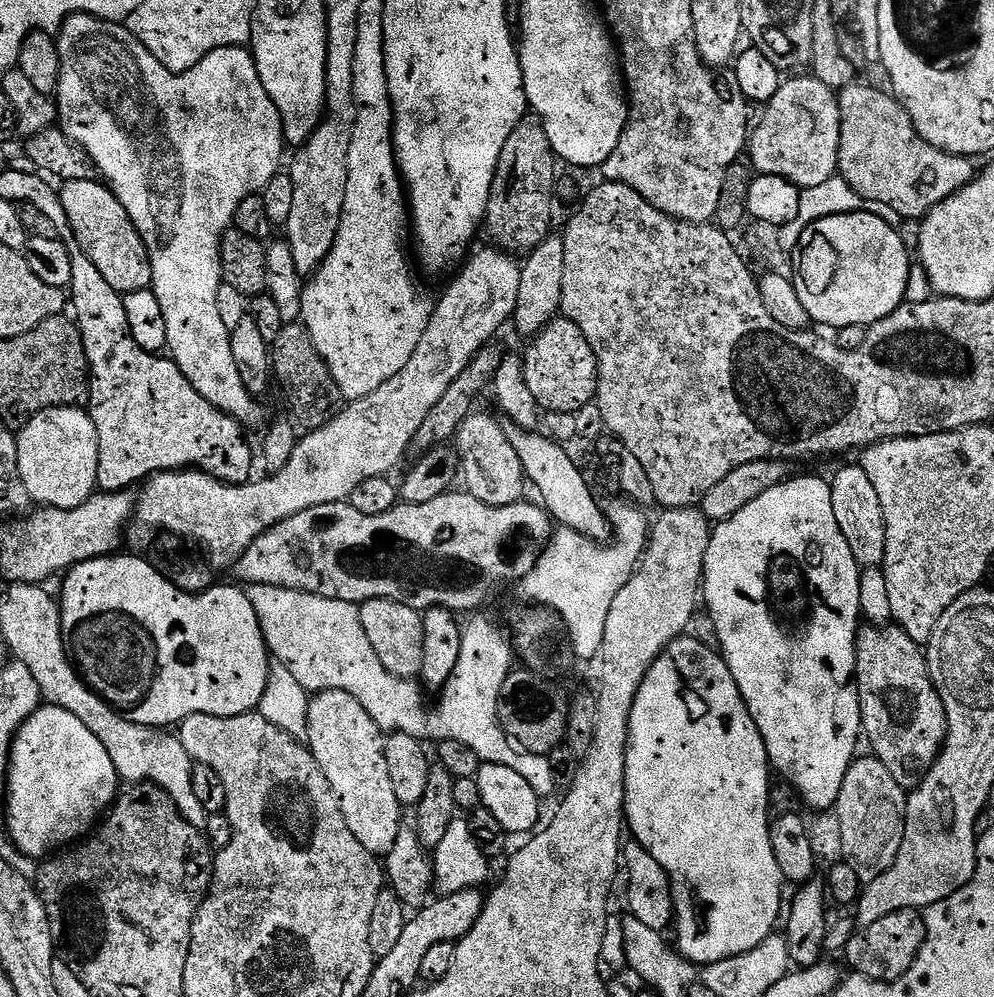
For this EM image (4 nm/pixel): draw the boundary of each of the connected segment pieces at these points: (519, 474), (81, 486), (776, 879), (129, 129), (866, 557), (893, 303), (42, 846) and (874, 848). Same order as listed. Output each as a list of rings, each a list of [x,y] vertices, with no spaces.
[[[474,412],[466,422],[460,424],[456,435],[456,452],[460,461],[465,489],[480,502],[488,506],[504,508],[523,501],[528,488],[522,464],[511,445],[507,429],[488,414]]]
[[[83,407],[42,410],[26,427],[19,429],[18,470],[26,490],[37,505],[70,510],[82,506],[97,491],[98,430]]]
[[[685,634],[668,646],[661,656],[650,666],[646,678],[642,678],[642,686],[638,686],[638,698],[634,698],[634,710],[630,710],[630,734],[626,750],[626,782],[624,783],[624,815],[627,827],[634,835],[635,843],[640,844],[654,858],[658,858],[658,866],[666,870],[668,881],[672,883],[672,897],[676,907],[674,933],[675,947],[684,959],[697,966],[722,962],[726,958],[734,958],[738,954],[746,954],[761,944],[767,936],[773,935],[776,919],[781,919],[780,884],[782,877],[778,870],[778,862],[774,862],[774,846],[770,846],[770,815],[768,816],[768,772],[770,765],[766,746],[762,742],[762,734],[758,734],[758,726],[754,726],[754,718],[750,718],[750,710],[738,690],[738,682],[734,682],[734,674],[726,666],[719,651],[702,646],[692,634]]]
[[[74,14],[64,19],[64,24],[56,36],[58,46],[58,58],[62,58],[62,74],[60,75],[59,88],[55,94],[56,115],[58,117],[58,127],[90,158],[96,163],[97,173],[106,181],[112,193],[122,202],[126,214],[134,222],[138,234],[148,251],[150,258],[150,268],[152,270],[152,293],[158,298],[162,305],[162,315],[166,317],[166,338],[168,339],[167,351],[170,358],[182,370],[182,374],[218,410],[222,410],[226,415],[232,416],[242,426],[248,424],[265,423],[264,412],[260,409],[261,401],[251,396],[242,382],[242,374],[234,362],[234,350],[232,349],[232,334],[228,330],[218,310],[218,292],[220,285],[224,283],[222,274],[222,258],[220,257],[220,244],[224,240],[225,232],[233,227],[236,219],[238,206],[246,198],[255,196],[263,192],[266,185],[277,173],[281,171],[280,159],[284,156],[286,145],[284,142],[284,127],[282,118],[270,98],[266,94],[266,86],[262,86],[262,78],[258,78],[258,66],[254,62],[251,51],[247,47],[243,48],[219,48],[214,50],[198,66],[194,66],[188,72],[172,72],[124,24],[115,24],[109,20],[103,20],[90,14]]]
[[[852,462],[838,469],[830,483],[834,518],[838,518],[838,530],[842,530],[850,546],[850,554],[854,554],[861,569],[880,568],[886,554],[886,518],[882,514],[882,502],[878,502],[878,493],[874,490],[874,482],[870,482],[866,470],[859,463]]]
[[[871,211],[843,212],[837,216],[827,216],[814,221],[802,234],[800,244],[794,250],[794,279],[798,298],[802,298],[802,306],[806,306],[809,321],[816,323],[817,320],[820,324],[829,324],[832,330],[859,324],[871,326],[905,303],[910,267],[908,248],[904,245],[903,238],[891,226]]]
[[[41,706],[20,728],[16,741],[12,744],[6,793],[8,832],[18,850],[22,850],[22,854],[26,854],[29,861],[43,861],[57,850],[68,846],[63,844],[87,837],[97,821],[115,804],[121,788],[120,775],[116,772],[114,762],[110,762],[110,754],[106,754],[106,746],[102,746],[102,742],[98,742],[98,738],[90,734],[88,727],[79,718],[74,718],[70,710]]]
[[[871,754],[863,756],[853,760],[846,770],[834,815],[840,827],[843,859],[854,869],[854,874],[858,874],[861,885],[866,885],[878,878],[878,874],[890,870],[894,858],[898,858],[898,850],[902,850],[908,792],[896,781],[894,774],[882,766],[880,760]]]

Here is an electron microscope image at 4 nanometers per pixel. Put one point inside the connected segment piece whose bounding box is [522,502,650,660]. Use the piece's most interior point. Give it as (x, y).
(578, 579)

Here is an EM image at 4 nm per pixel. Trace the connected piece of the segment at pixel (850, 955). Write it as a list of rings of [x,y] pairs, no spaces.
[[[915,908],[894,910],[894,914],[886,914],[886,918],[878,918],[874,926],[856,930],[850,942],[844,948],[843,959],[848,959],[851,971],[868,980],[900,980],[914,966],[924,941],[928,939],[924,917]]]

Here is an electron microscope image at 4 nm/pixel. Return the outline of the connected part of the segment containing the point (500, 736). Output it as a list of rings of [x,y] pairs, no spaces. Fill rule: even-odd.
[[[265,584],[247,585],[246,591],[250,598],[250,606],[254,606],[254,614],[258,614],[258,622],[262,626],[262,634],[271,659],[277,664],[284,664],[286,670],[290,670],[290,674],[294,674],[294,679],[310,694],[326,690],[342,690],[358,698],[359,704],[366,709],[366,714],[374,718],[380,731],[385,734],[401,732],[421,742],[429,742],[428,740],[462,742],[462,746],[470,746],[470,750],[478,752],[481,761],[510,766],[510,770],[522,774],[522,778],[526,778],[526,782],[534,786],[534,790],[540,797],[548,798],[548,795],[555,790],[556,772],[552,769],[551,759],[548,756],[534,756],[515,747],[500,724],[498,698],[502,694],[502,686],[506,678],[514,670],[514,664],[512,664],[514,651],[509,633],[496,628],[494,621],[480,616],[484,614],[473,615],[469,619],[473,620],[463,625],[462,654],[458,654],[458,666],[454,666],[454,674],[439,693],[440,701],[437,702],[436,709],[431,712],[424,705],[423,694],[425,693],[421,685],[415,679],[403,680],[400,676],[390,674],[385,670],[382,658],[374,654],[374,646],[370,646],[370,638],[366,638],[366,630],[362,630],[359,604],[331,600],[309,592]]]

